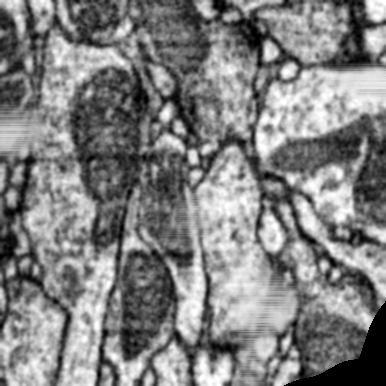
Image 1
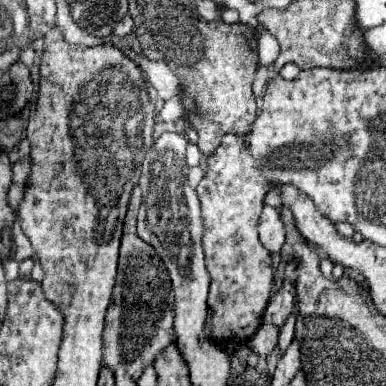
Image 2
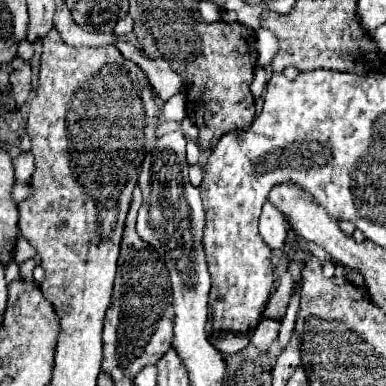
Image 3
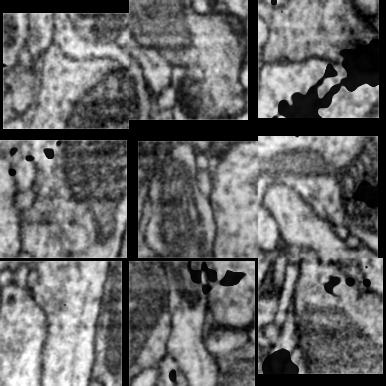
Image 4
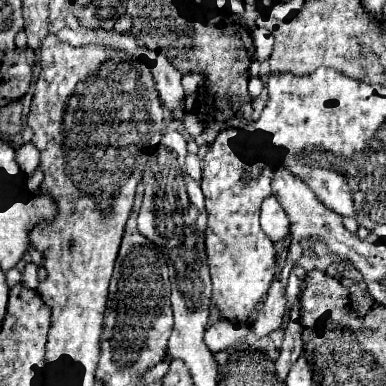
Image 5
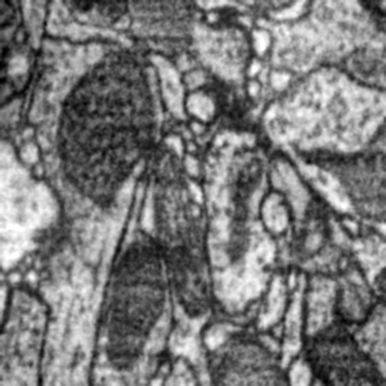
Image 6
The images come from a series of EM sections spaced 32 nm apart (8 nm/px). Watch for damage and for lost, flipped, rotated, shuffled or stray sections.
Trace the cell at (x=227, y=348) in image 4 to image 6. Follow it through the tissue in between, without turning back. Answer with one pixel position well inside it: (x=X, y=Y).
(x=220, y=334)

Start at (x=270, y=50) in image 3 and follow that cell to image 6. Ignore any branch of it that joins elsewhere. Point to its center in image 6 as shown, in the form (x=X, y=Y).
(x=260, y=40)

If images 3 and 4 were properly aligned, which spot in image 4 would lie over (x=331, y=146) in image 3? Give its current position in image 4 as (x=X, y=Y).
(x=323, y=153)

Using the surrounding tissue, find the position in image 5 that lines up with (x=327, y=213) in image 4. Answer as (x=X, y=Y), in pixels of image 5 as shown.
(x=335, y=206)

